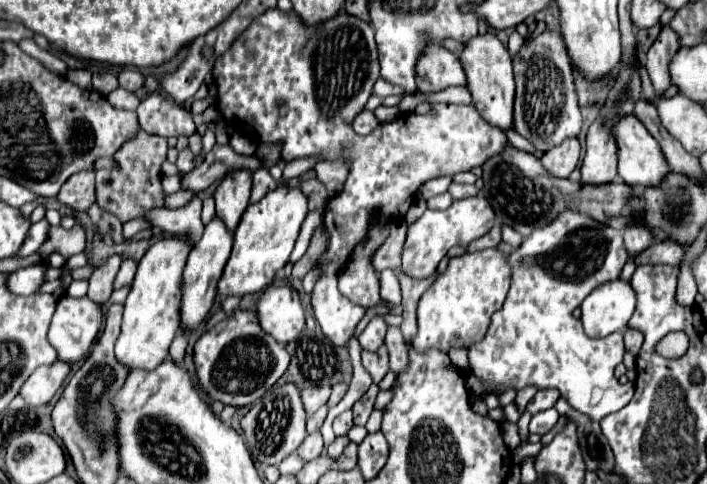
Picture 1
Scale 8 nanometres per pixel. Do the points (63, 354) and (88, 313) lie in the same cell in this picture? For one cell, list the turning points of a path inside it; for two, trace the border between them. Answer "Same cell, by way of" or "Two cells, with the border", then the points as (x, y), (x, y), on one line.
Same cell, by way of (81, 346)

